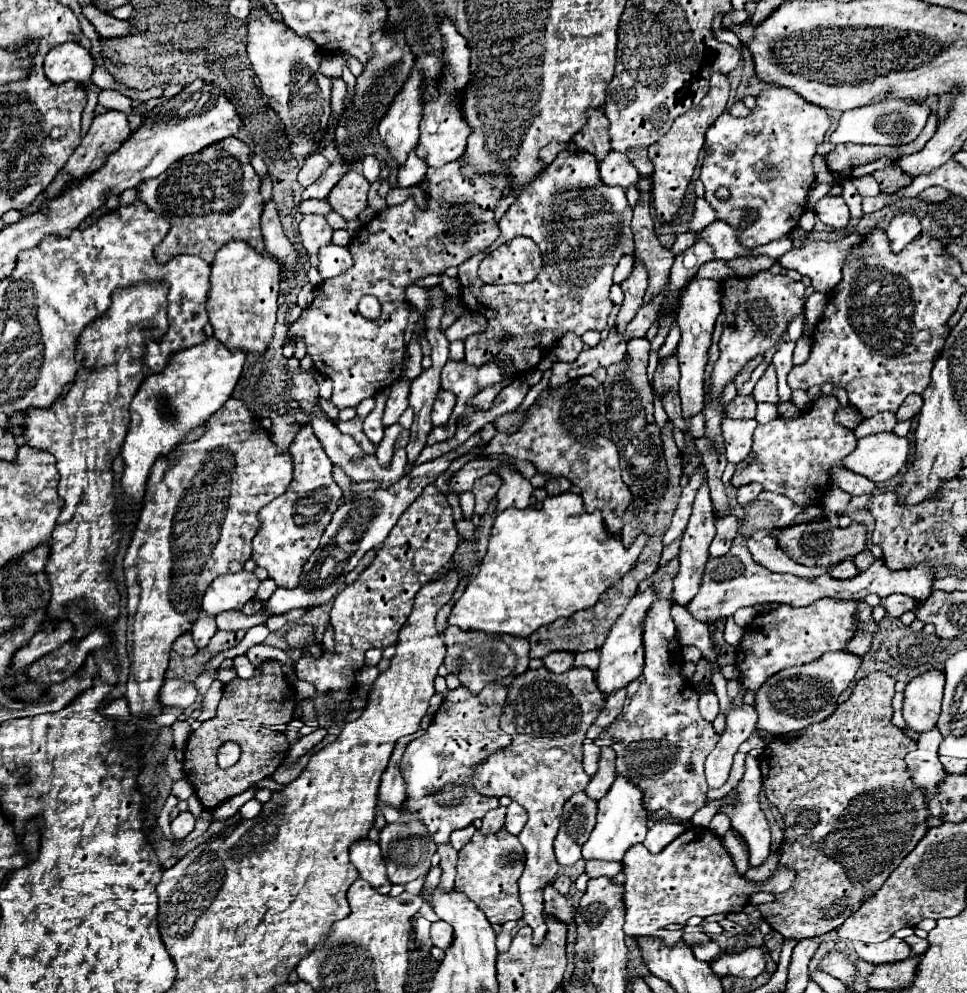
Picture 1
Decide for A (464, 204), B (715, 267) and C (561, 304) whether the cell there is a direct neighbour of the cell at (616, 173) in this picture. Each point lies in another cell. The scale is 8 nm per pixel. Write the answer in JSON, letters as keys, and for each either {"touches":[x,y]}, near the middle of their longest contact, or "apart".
{"A":"apart","B":"apart","C":{"touches":[606,183]}}

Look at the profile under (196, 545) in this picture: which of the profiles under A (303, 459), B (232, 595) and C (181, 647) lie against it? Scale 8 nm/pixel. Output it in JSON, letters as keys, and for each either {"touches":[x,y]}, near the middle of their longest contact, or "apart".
{"A":{"touches":[271,501]},"B":{"touches":[213,581]},"C":{"touches":[178,638]}}

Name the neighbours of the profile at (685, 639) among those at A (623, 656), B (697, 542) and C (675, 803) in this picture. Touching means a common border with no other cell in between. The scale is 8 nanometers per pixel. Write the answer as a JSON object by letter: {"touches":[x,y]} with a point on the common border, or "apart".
{"A":"apart","B":{"touches":[678,605]},"C":{"touches":[675,627]}}

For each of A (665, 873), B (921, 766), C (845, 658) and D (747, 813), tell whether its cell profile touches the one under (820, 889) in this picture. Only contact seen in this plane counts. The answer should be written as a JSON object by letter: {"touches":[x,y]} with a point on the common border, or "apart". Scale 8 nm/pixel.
{"A":{"touches":[793,878]},"B":{"touches":[911,776]},"C":{"touches":[808,725]},"D":{"touches":[761,774]}}

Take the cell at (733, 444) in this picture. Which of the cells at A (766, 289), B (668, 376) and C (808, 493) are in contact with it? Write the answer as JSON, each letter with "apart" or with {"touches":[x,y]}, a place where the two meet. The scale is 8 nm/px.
{"A":{"touches":[721,432]},"B":"apart","C":{"touches":[752,440]}}

